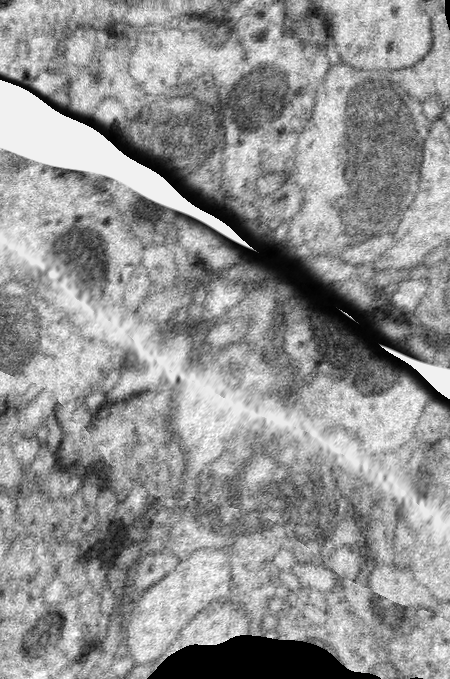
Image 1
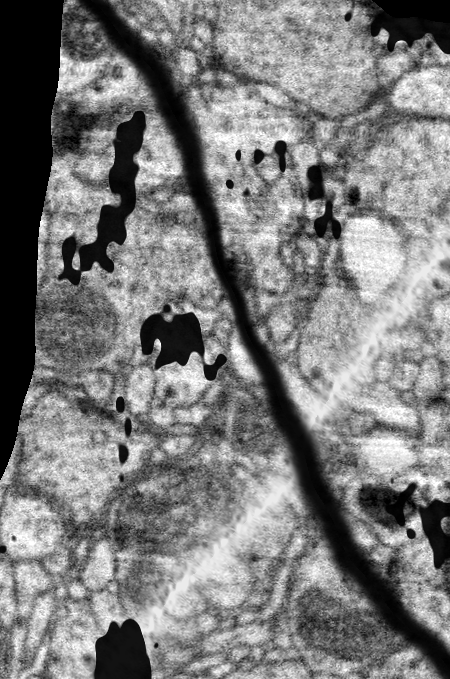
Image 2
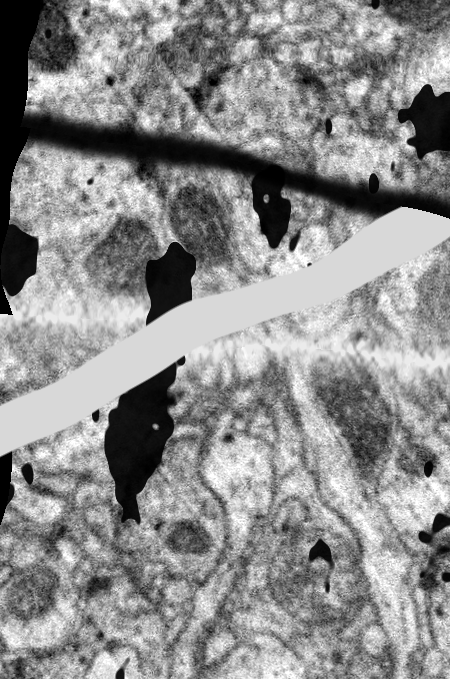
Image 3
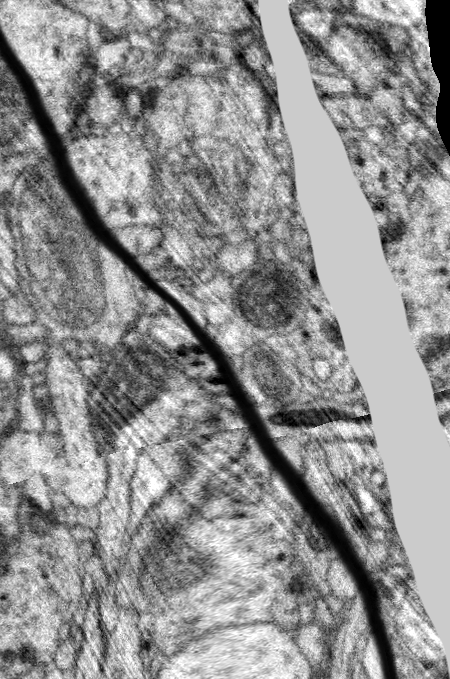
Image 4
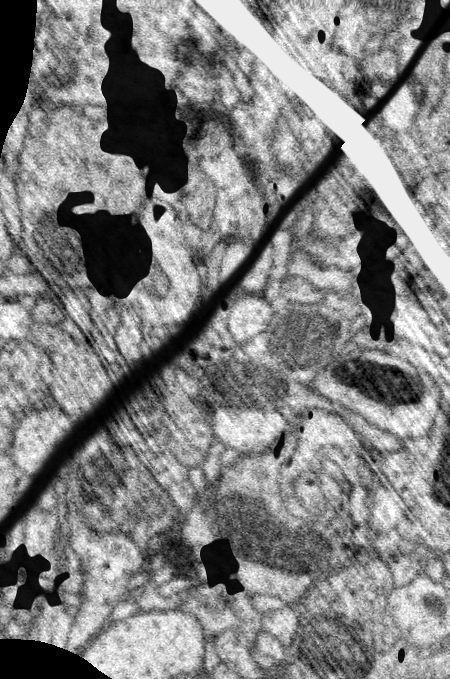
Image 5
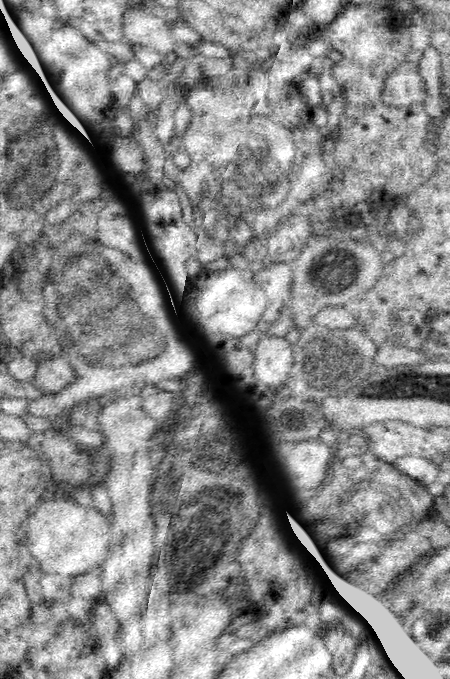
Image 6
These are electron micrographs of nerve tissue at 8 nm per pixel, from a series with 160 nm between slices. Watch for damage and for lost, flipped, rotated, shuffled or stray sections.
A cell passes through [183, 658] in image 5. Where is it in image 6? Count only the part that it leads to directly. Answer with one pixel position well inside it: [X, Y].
[276, 673]

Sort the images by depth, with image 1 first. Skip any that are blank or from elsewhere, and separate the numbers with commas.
1, 3, 4, 6, 5, 2

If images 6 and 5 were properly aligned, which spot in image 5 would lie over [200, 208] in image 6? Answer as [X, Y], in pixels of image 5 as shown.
[258, 137]

